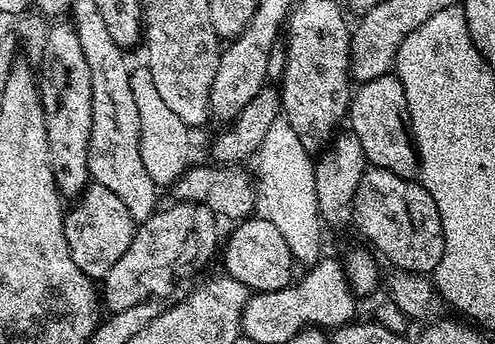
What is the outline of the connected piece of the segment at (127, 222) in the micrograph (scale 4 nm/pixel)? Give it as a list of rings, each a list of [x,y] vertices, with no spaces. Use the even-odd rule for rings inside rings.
[[[94,183],[85,189],[77,204],[67,212],[69,249],[83,274],[90,278],[104,278],[115,262],[127,254],[135,233],[133,215],[123,202],[102,184]]]

